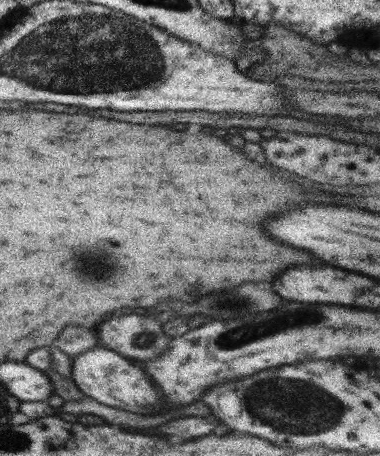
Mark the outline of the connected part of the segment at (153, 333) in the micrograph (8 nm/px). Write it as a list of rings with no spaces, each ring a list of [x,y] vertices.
[[[118,312],[103,321],[95,328],[95,331],[101,345],[139,363],[144,363],[149,359],[157,359],[159,355],[163,355],[169,349],[169,343],[171,343],[171,338],[163,332],[162,323],[143,314],[128,315]]]

